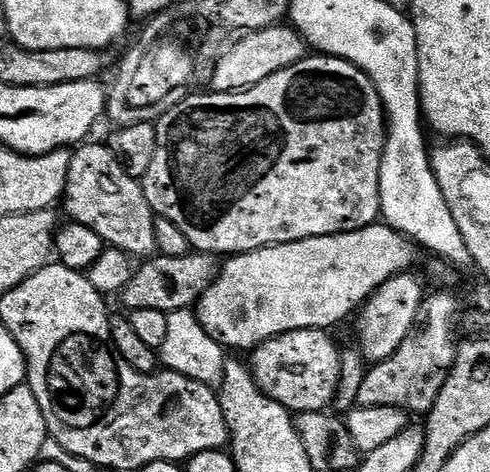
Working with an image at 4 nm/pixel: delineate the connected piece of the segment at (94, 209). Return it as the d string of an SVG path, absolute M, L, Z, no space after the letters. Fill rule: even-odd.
M83 143L70 158L68 182L64 193L64 205L66 204L66 212L70 215L67 217L75 224L83 224L96 230L96 234L100 234L100 238L106 241L109 247L119 248L120 251L128 253L131 258L149 258L155 255L158 247L156 226L154 225L156 217L144 198L141 183L126 173L124 166L118 161L116 154L109 146L105 143L90 143Z

